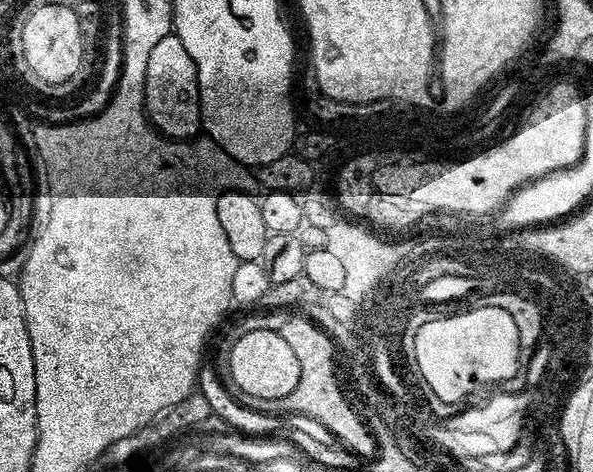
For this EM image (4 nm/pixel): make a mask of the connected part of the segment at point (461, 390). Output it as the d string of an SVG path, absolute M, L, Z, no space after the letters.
M472 310L470 316L457 318L440 318L439 324L426 324L418 336L418 364L422 364L422 372L426 372L426 380L434 384L443 405L462 404L470 388L485 384L501 385L501 380L510 380L518 372L518 335L516 324L510 324L510 317L502 316L502 312L492 310Z

